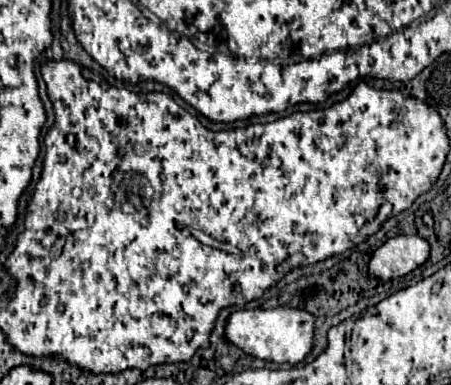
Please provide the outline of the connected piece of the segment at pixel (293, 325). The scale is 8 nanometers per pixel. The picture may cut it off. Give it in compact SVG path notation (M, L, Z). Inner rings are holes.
M275 307L275 309L243 309L233 313L225 325L227 339L245 353L275 361L275 363L301 363L315 347L315 317L303 309Z

